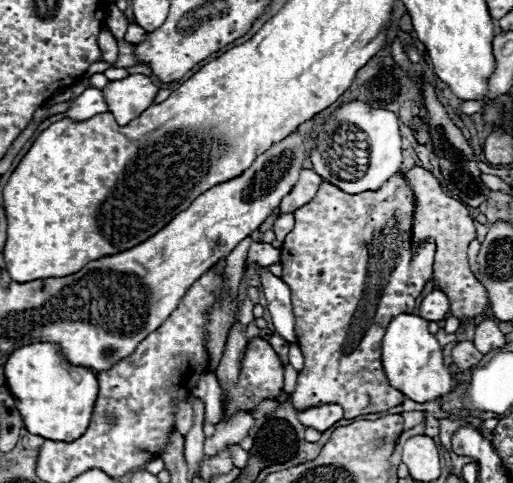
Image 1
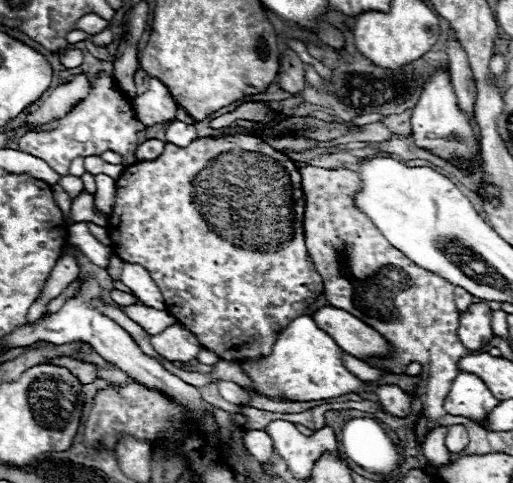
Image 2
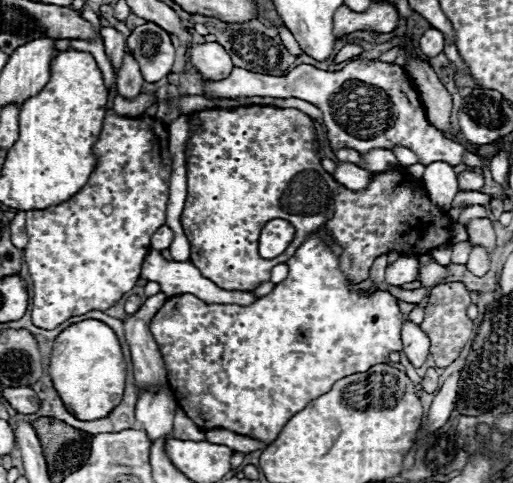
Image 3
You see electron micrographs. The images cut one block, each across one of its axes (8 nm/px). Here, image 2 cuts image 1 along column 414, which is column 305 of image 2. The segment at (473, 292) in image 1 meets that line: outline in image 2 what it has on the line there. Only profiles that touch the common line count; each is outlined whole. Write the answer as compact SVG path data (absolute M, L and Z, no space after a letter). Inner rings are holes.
M304 166L300 168L300 176L306 196L302 220L304 240L314 266L322 276L322 294L332 306L354 314L378 330L392 346L396 360L380 358L368 362L370 366L394 374L406 370L410 362L422 366L422 380L414 396L424 408L424 416L416 428L418 442L424 442L426 432L440 426L440 418L446 414L442 408L444 398L458 374L456 364L468 354L456 334L460 312L454 304L454 284L410 262L410 258L396 250L374 222L354 206L354 194L360 190L360 178L356 172L346 168L326 170Z

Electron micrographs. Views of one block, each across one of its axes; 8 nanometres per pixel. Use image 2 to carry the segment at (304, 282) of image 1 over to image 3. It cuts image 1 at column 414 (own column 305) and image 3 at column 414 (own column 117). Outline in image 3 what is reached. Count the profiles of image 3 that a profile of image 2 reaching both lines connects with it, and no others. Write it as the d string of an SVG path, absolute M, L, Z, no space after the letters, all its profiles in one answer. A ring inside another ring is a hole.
M240 106L240 108L232 108L232 110L224 110L224 108L208 108L208 110L200 110L200 112L192 112L188 114L188 120L190 120L190 136L188 136L188 142L186 142L186 168L188 168L188 198L186 198L186 204L184 204L184 210L182 210L182 228L184 232L190 236L188 242L190 242L190 262L208 278L212 280L214 284L218 284L220 288L224 290L244 290L244 292L252 292L260 282L264 280L270 280L270 272L276 264L282 264L286 262L288 258L292 258L294 250L300 246L300 242L304 242L304 238L312 232L312 230L320 230L324 226L328 226L328 220L330 220L330 234L332 238L344 246L344 254L340 256L340 268L348 274L348 278L352 278L354 282L362 282L368 278L368 270L372 266L372 262L380 256L380 254L386 254L386 252L392 252L392 250L400 250L402 254L424 254L424 252L430 252L432 248L436 246L442 246L450 240L450 220L446 216L446 212L442 210L436 210L436 206L432 206L428 202L428 196L426 196L426 190L422 188L422 184L418 180L414 180L406 170L402 172L380 172L372 178L368 190L360 190L360 192L352 192L348 188L344 188L342 184L338 184L324 168L322 168L321 158L317 154L317 150L314 146L314 140L316 140L316 134L314 134L314 122L310 116L306 116L304 112L296 110L296 108L276 108L276 106ZM274 218L284 218L288 222L294 224L296 232L293 240L290 242L284 254L280 254L278 258L262 258L258 256L258 236L260 236L260 230L266 226L266 222L274 220Z

